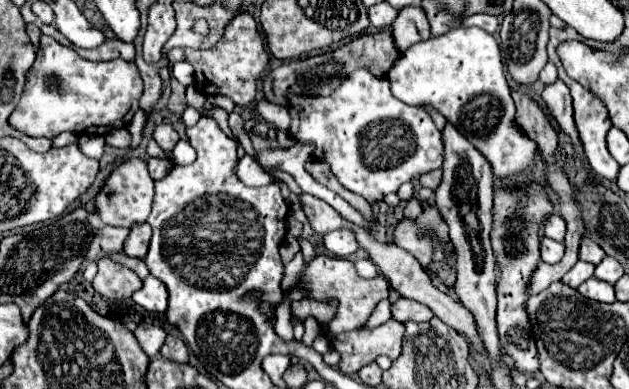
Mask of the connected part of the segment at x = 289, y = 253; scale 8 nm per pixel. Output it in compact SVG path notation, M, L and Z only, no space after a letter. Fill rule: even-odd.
M287 236L287 238L283 240L283 244L281 244L281 260L283 260L283 264L291 262L299 250L301 250L301 246L299 246L297 238Z

